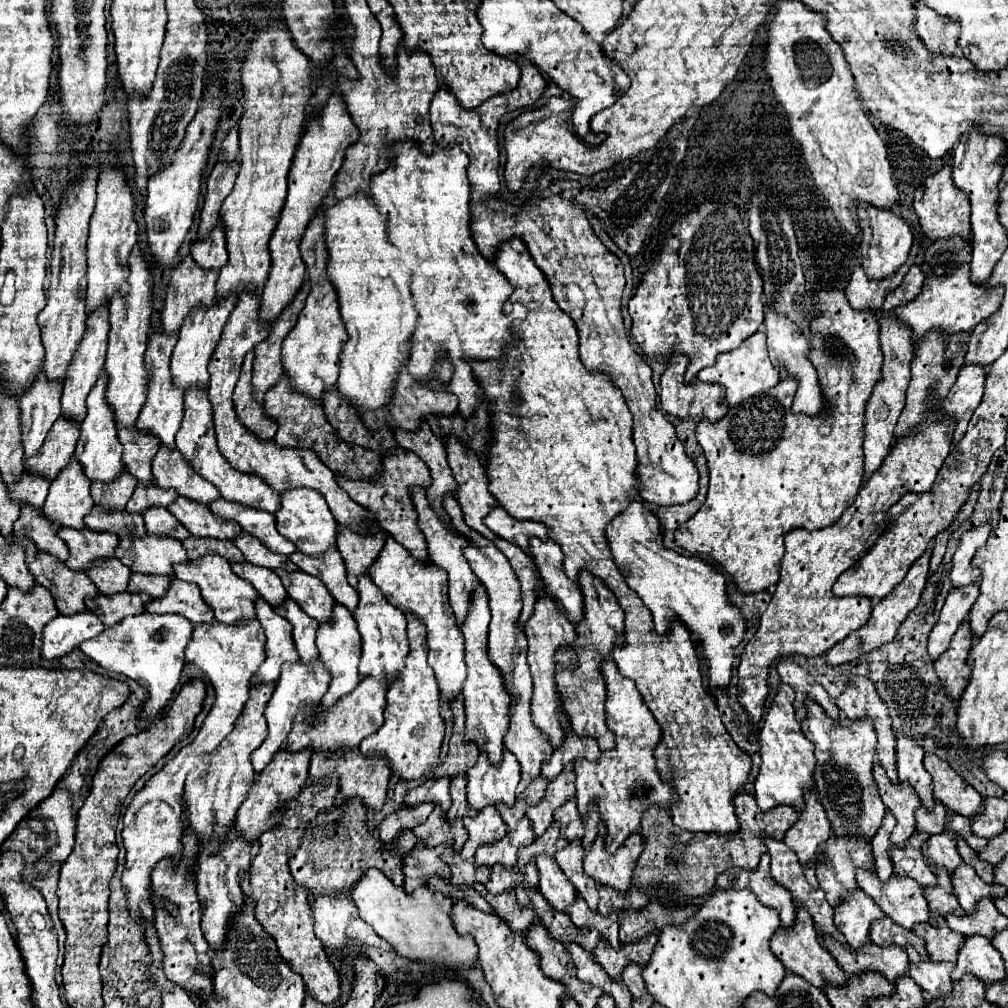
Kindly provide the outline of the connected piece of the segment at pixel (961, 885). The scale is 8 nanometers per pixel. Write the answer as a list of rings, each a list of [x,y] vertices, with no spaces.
[[[968,864],[958,866],[958,872],[952,874],[952,884],[954,884],[954,892],[956,898],[960,902],[960,906],[972,914],[976,912],[976,904],[984,898],[998,898],[998,892],[1002,890],[996,884],[986,884],[982,878],[978,878],[978,874],[974,872],[974,868],[970,868]]]

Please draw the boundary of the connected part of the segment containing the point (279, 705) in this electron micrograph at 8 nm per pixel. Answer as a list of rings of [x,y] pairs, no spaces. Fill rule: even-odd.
[[[294,664],[294,668],[282,668],[282,676],[278,678],[276,690],[274,690],[274,694],[272,694],[272,698],[264,710],[264,716],[268,722],[268,736],[260,744],[260,748],[256,748],[250,756],[256,774],[260,774],[272,762],[276,752],[284,750],[286,736],[292,730],[296,714],[306,706],[318,708],[322,696],[328,692],[328,684],[330,684],[330,676],[326,676],[326,670],[322,668],[322,664],[314,664],[314,672],[310,672],[310,668],[302,668],[302,664]]]

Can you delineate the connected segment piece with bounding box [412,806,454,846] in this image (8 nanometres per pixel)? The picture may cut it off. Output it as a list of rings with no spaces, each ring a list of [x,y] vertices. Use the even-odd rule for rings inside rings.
[[[434,808],[434,814],[420,826],[416,826],[412,832],[414,836],[426,844],[426,846],[438,846],[438,844],[448,844],[450,842],[450,834],[452,834],[454,826],[440,814],[440,808]]]

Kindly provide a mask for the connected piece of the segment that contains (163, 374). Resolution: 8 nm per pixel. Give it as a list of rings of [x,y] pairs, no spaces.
[[[162,332],[154,334],[148,342],[146,348],[146,372],[148,372],[148,394],[146,394],[146,402],[142,406],[142,412],[136,420],[136,430],[140,434],[150,434],[156,436],[160,440],[162,446],[174,450],[174,436],[182,424],[184,418],[184,396],[182,392],[174,392],[174,384],[170,384],[170,356],[176,344],[176,336],[162,336]]]

